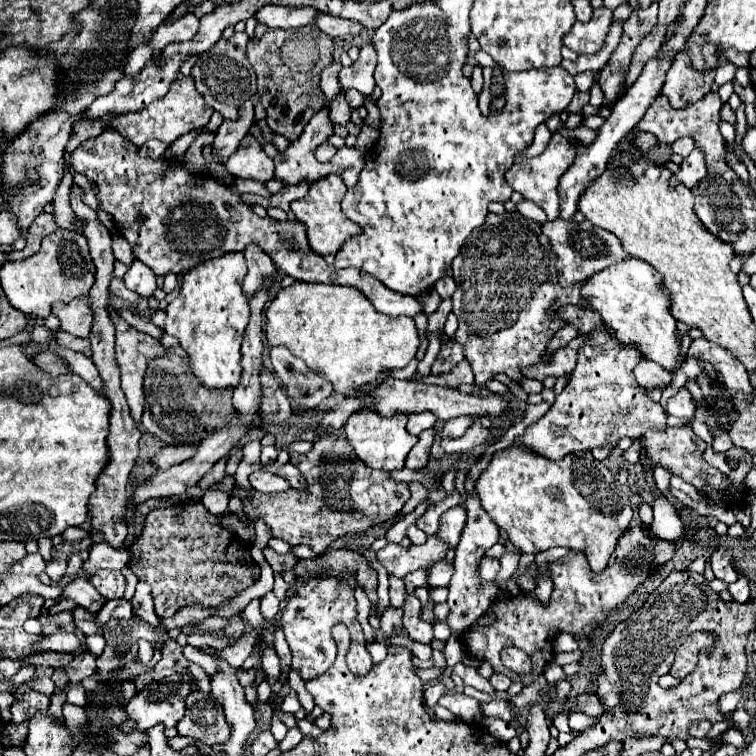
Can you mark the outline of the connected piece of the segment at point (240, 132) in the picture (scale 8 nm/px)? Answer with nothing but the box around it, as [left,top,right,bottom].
[214,99,254,163]

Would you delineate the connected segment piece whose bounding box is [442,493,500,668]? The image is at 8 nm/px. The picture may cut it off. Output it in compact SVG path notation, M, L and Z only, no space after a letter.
M466 495L466 511L468 511L468 521L466 521L466 527L462 531L462 539L456 547L456 559L454 559L454 575L450 579L450 595L448 595L448 605L450 605L450 617L446 619L446 623L450 625L452 634L448 638L444 649L442 650L447 667L452 668L459 662L462 662L465 654L465 649L456 637L456 631L464 631L468 627L472 627L472 623L492 605L492 601L496 599L498 595L498 587L494 585L494 581L482 581L478 577L478 565L480 565L480 559L484 557L484 553L498 543L500 539L500 533L498 533L498 527L496 523L492 523L492 519L488 519L486 511L480 507L480 499L478 495Z

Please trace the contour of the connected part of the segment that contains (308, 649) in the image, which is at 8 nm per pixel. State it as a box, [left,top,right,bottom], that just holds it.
[284,577,374,681]

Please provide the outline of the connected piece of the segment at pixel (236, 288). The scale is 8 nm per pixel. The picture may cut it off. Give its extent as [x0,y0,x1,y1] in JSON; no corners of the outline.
[166,253,250,389]

